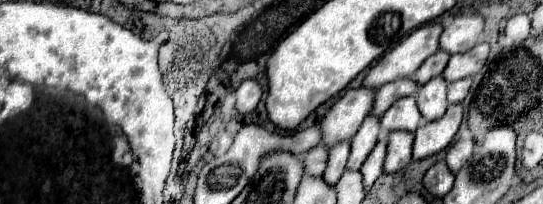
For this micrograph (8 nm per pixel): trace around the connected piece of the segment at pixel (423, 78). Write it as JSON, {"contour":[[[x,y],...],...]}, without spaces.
{"contour":[[[443,50],[435,52],[433,56],[429,56],[429,58],[421,64],[421,68],[415,72],[415,82],[417,82],[417,86],[423,86],[425,82],[429,82],[429,80],[435,78],[435,76],[441,76],[443,70],[445,70],[445,66],[447,66],[447,62],[449,62],[449,54],[445,54]]]}

